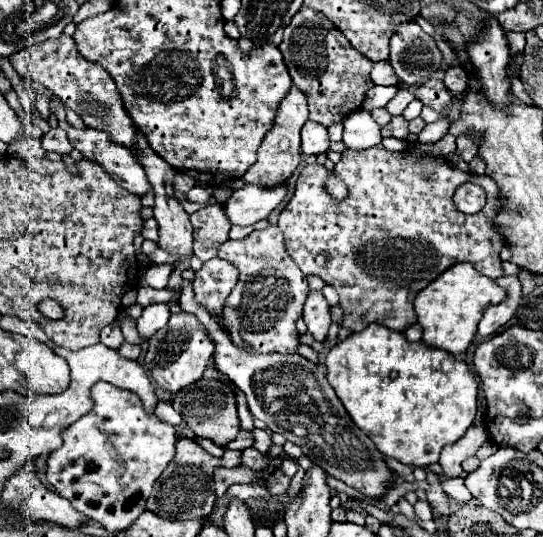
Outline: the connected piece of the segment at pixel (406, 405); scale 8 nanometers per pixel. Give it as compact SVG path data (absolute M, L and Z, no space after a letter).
M370 324L362 332L350 334L328 352L326 378L354 424L372 438L384 456L396 458L408 466L424 468L438 462L440 450L446 444L462 438L476 418L478 382L468 370L466 362L451 356L454 355L438 348L428 348L422 342L408 342L404 334L382 324Z

